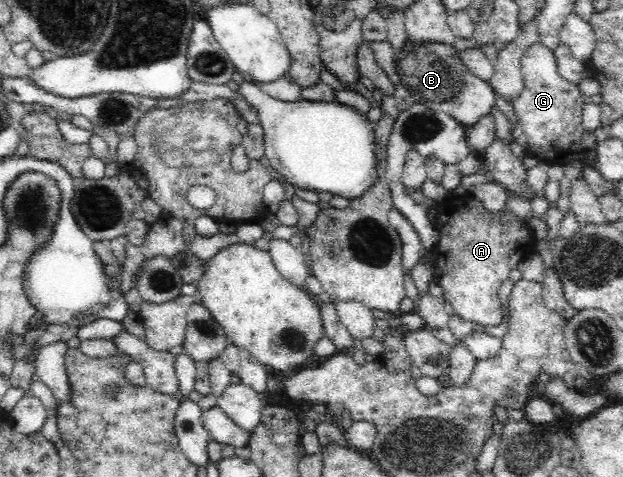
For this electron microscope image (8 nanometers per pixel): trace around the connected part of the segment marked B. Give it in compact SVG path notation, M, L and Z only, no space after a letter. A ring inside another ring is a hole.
M407 38L405 46L395 52L395 70L399 74L400 84L411 94L415 103L445 112L466 128L477 124L477 120L483 116L491 115L496 95L488 82L477 78L458 54L451 45L421 43L415 47Z

